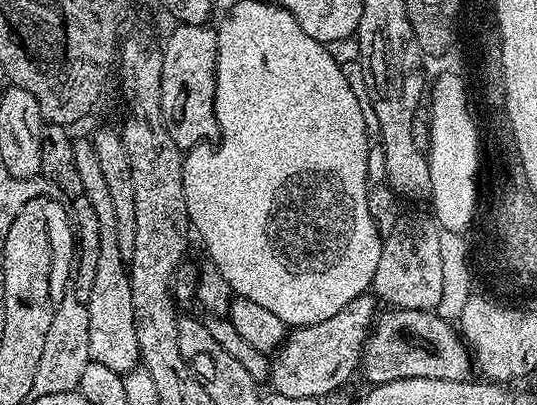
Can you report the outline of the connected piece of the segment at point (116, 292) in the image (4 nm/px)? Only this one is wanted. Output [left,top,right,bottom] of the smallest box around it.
[73,141,141,373]

